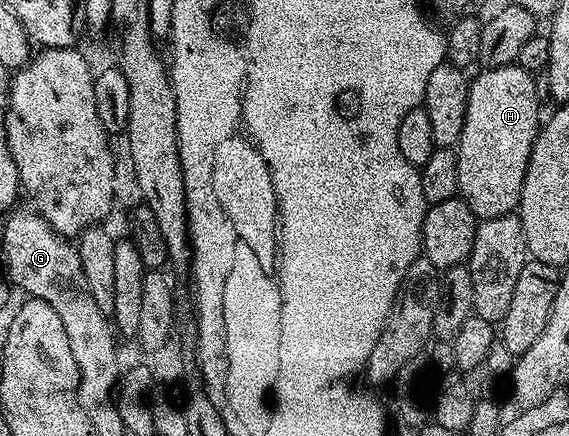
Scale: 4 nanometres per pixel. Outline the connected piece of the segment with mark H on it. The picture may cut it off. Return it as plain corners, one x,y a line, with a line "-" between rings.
519,67
481,68
480,74
471,78
466,99
466,123
462,123
462,135
454,152
458,159
459,196
480,221
498,219
510,211
518,201
518,190
524,182
524,167
532,154
534,135
540,132
542,102
532,91
533,74

